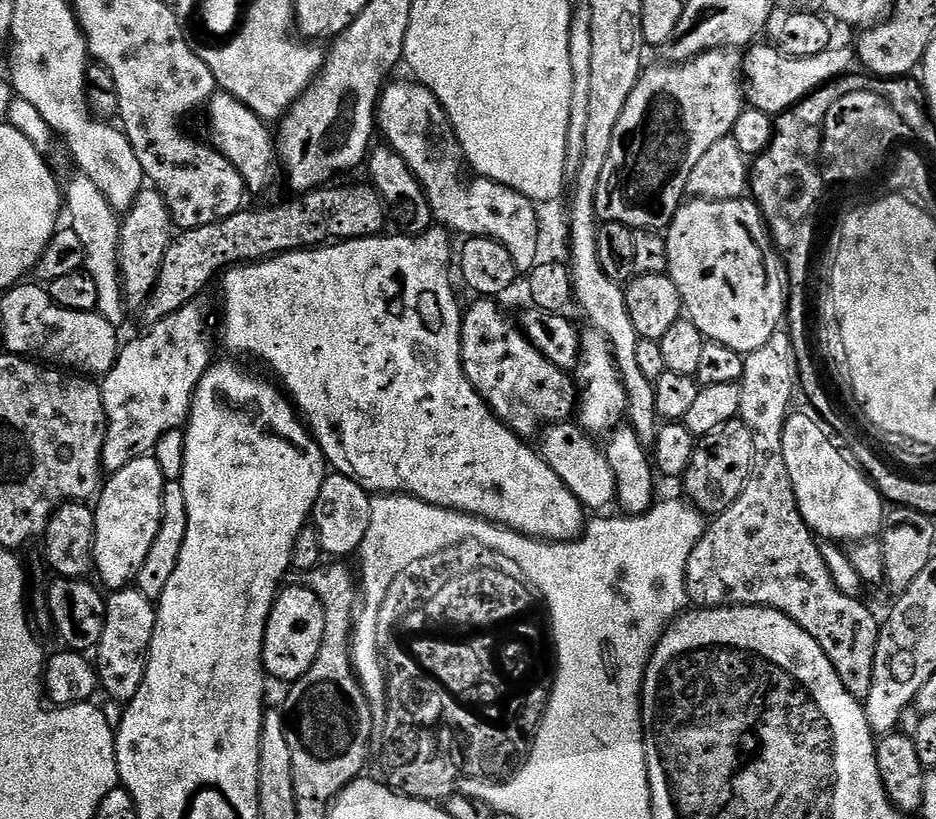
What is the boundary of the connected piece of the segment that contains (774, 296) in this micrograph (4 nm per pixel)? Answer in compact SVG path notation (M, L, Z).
M741 198L739 200L697 200L689 199L681 204L676 211L676 216L666 229L668 235L668 260L666 256L666 272L672 277L674 286L678 286L678 294L684 303L684 312L687 319L698 326L698 330L704 335L705 341L713 340L722 346L730 346L730 350L735 352L750 353L758 350L758 346L766 346L770 342L772 335L781 331L786 320L786 309L788 307L788 271L784 265L784 259L776 250L776 245L772 242L772 233L768 230L768 225L764 222L764 216L760 212L760 207L751 198Z

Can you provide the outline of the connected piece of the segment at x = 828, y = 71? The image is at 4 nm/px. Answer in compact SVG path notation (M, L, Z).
M758 42L742 58L742 78L747 103L764 113L777 116L800 103L814 89L841 79L857 63L855 51L851 48L833 46L811 58L794 59L785 56L777 47Z

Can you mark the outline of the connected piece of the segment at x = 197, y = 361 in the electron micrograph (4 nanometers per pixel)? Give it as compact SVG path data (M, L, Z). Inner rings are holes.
M193 302L182 306L174 314L151 325L141 340L132 340L129 344L127 341L117 354L114 366L109 372L104 373L100 393L104 399L108 419L108 433L102 446L100 463L105 473L111 474L122 470L122 466L149 455L164 434L169 434L175 428L183 429L187 425L198 382L214 363L212 324L208 321L207 306L200 303Z

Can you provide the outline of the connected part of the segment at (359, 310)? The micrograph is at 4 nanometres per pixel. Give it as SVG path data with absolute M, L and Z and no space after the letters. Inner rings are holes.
M433 226L420 236L395 234L388 236L364 236L360 240L332 242L327 246L313 246L298 252L285 252L259 262L245 262L232 266L223 273L224 280L224 344L237 357L253 356L265 360L271 375L282 385L295 409L300 413L308 431L318 442L325 461L332 464L337 473L353 479L369 494L400 493L414 496L436 507L456 509L470 516L480 516L494 524L513 528L524 536L535 536L538 540L563 542L575 540L586 527L586 509L574 494L550 470L543 456L531 443L525 442L509 430L489 408L487 402L476 393L466 378L460 353L460 322L462 304L456 301L456 292L448 281L448 263L453 263L454 248L448 241L449 233L443 227Z

